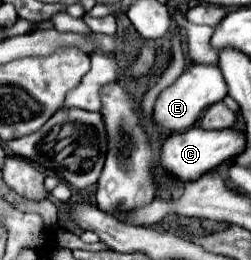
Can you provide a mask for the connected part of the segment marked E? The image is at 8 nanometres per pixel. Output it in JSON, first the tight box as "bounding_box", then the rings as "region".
{"bounding_box":[153,65,227,133],"region":[[[191,65],[191,69],[185,69],[173,85],[169,85],[167,89],[159,93],[155,107],[153,107],[153,121],[161,129],[171,131],[171,133],[185,131],[199,121],[203,109],[221,101],[225,95],[227,95],[227,85],[217,65]]]}

